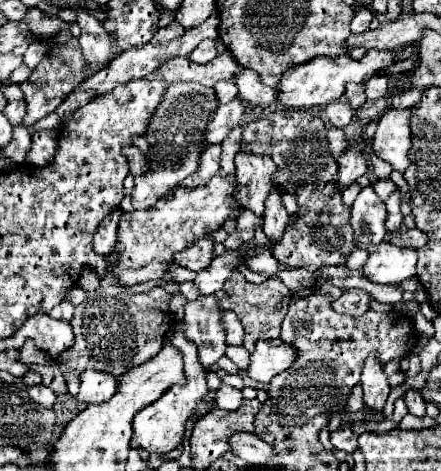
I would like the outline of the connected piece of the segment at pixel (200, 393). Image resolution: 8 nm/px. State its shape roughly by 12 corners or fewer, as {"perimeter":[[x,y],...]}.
{"perimeter":[[182,331],[186,385],[172,387],[132,423],[132,449],[172,451],[206,395],[206,369]]}

